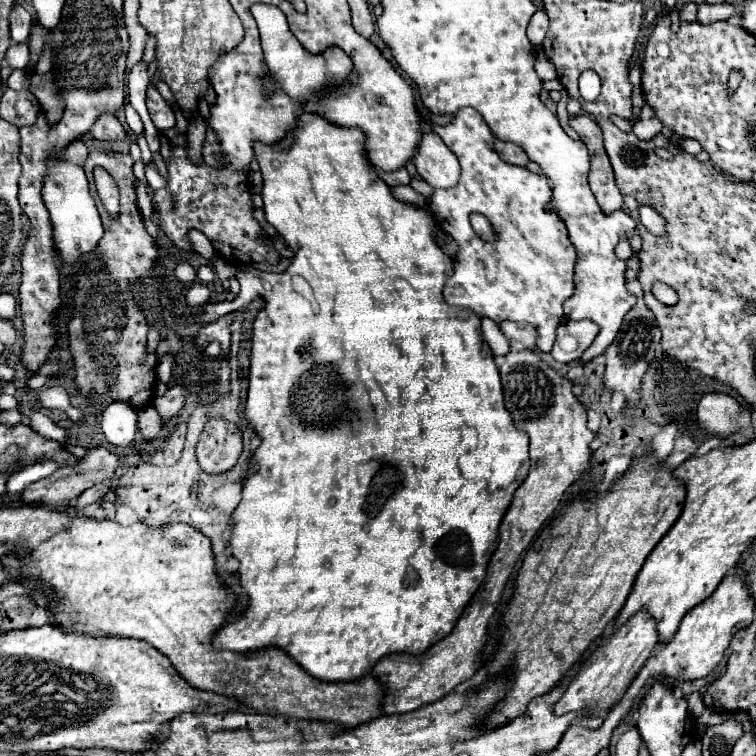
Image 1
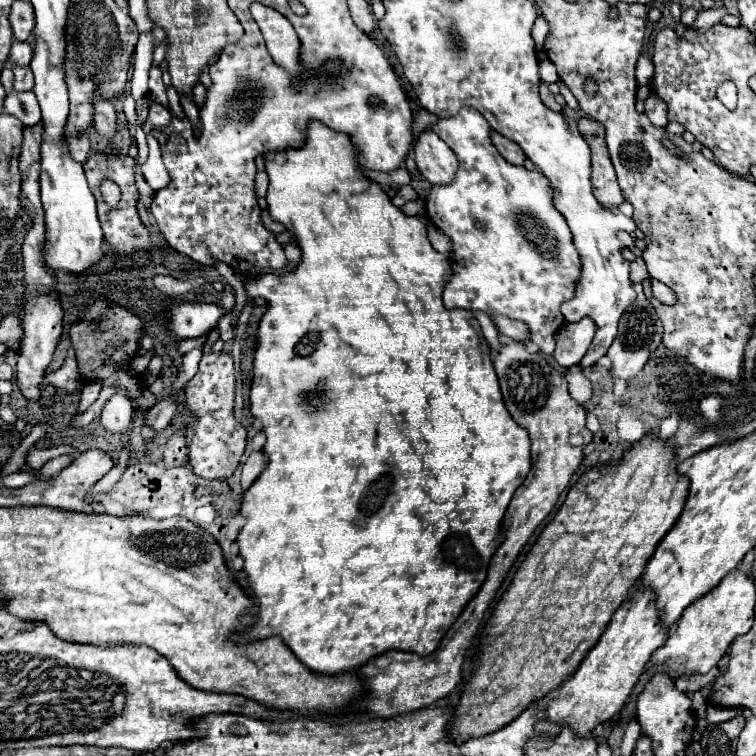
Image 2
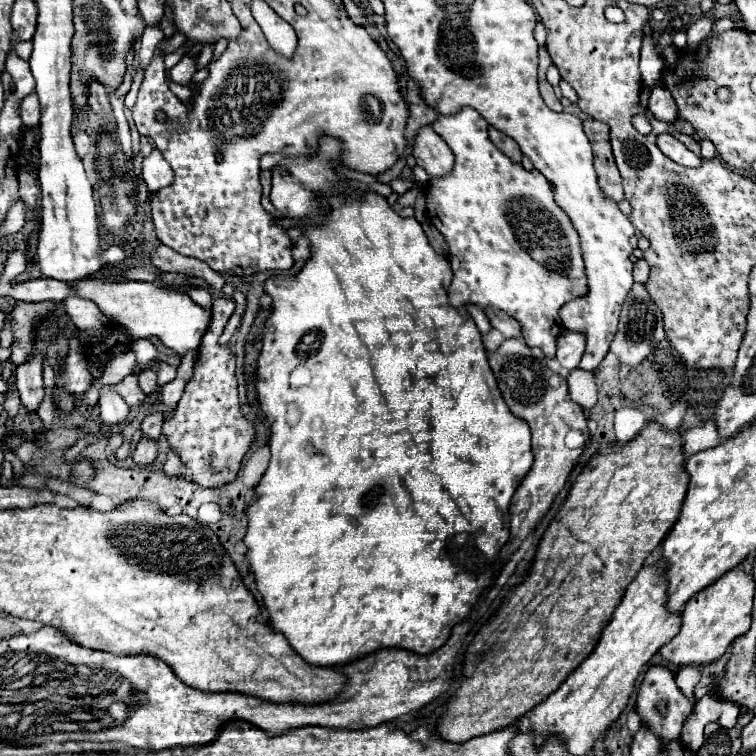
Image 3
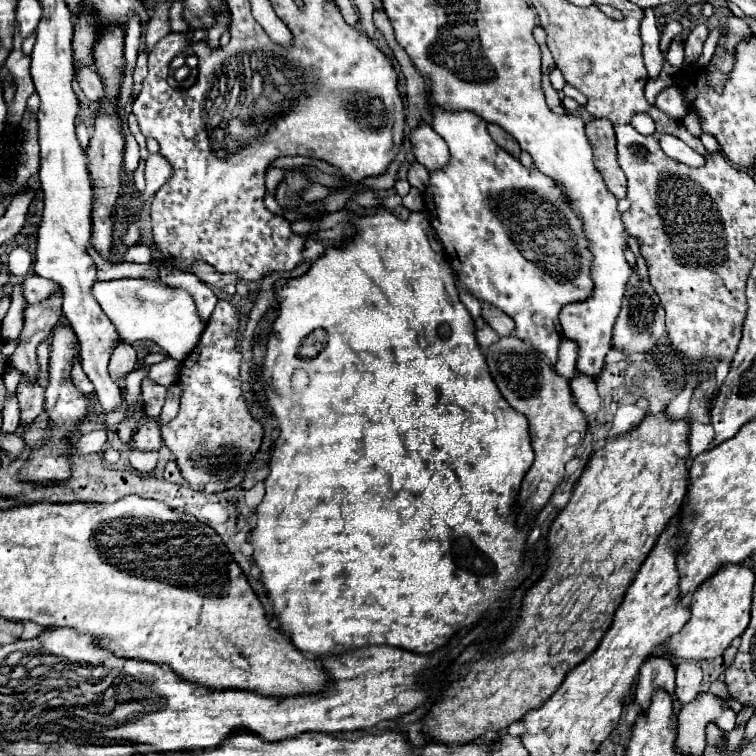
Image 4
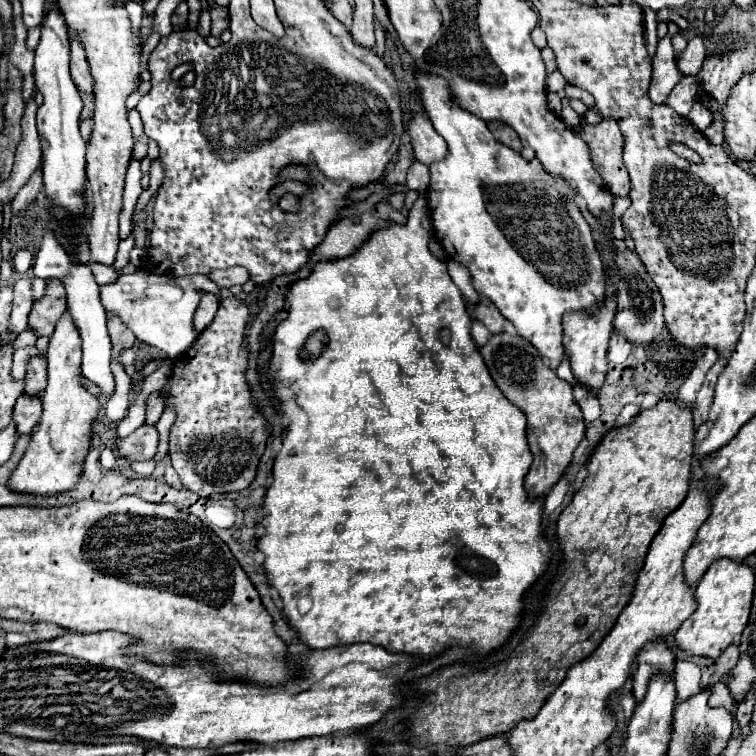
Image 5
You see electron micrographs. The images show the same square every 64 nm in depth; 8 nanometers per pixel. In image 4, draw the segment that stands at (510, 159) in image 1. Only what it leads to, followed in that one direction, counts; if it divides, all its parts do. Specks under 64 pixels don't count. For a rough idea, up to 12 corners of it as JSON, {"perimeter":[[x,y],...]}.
{"perimeter":[[488,124],[492,140],[514,158],[520,156],[520,146],[508,132],[496,124]]}

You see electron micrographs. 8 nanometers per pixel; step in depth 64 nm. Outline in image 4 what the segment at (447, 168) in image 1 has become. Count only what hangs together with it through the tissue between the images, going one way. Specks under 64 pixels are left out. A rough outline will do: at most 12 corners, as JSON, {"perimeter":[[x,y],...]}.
{"perimeter":[[422,122],[410,134],[416,160],[430,172],[450,162],[446,142]]}

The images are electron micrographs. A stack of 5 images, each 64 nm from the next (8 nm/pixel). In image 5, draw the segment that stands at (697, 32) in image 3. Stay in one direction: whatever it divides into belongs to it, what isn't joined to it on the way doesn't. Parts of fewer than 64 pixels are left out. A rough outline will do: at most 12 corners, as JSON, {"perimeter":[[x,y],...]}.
{"perimeter":[[704,34],[688,40],[676,64],[682,74],[696,76],[704,62]]}

